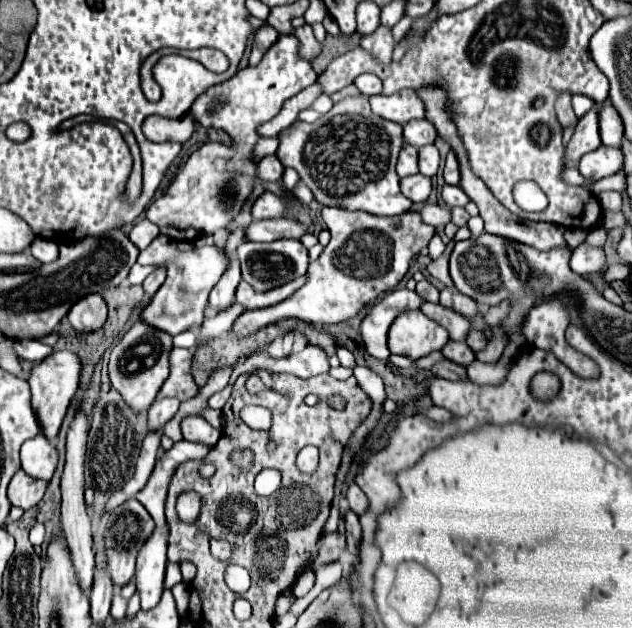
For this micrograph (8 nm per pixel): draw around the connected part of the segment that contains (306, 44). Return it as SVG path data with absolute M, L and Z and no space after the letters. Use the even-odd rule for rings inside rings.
M304 25L304 27L298 27L298 29L294 29L294 35L298 37L298 41L300 41L300 57L304 59L304 61L314 61L318 55L320 55L320 51L322 51L322 45L314 39L314 35L312 35L312 27L310 25Z

